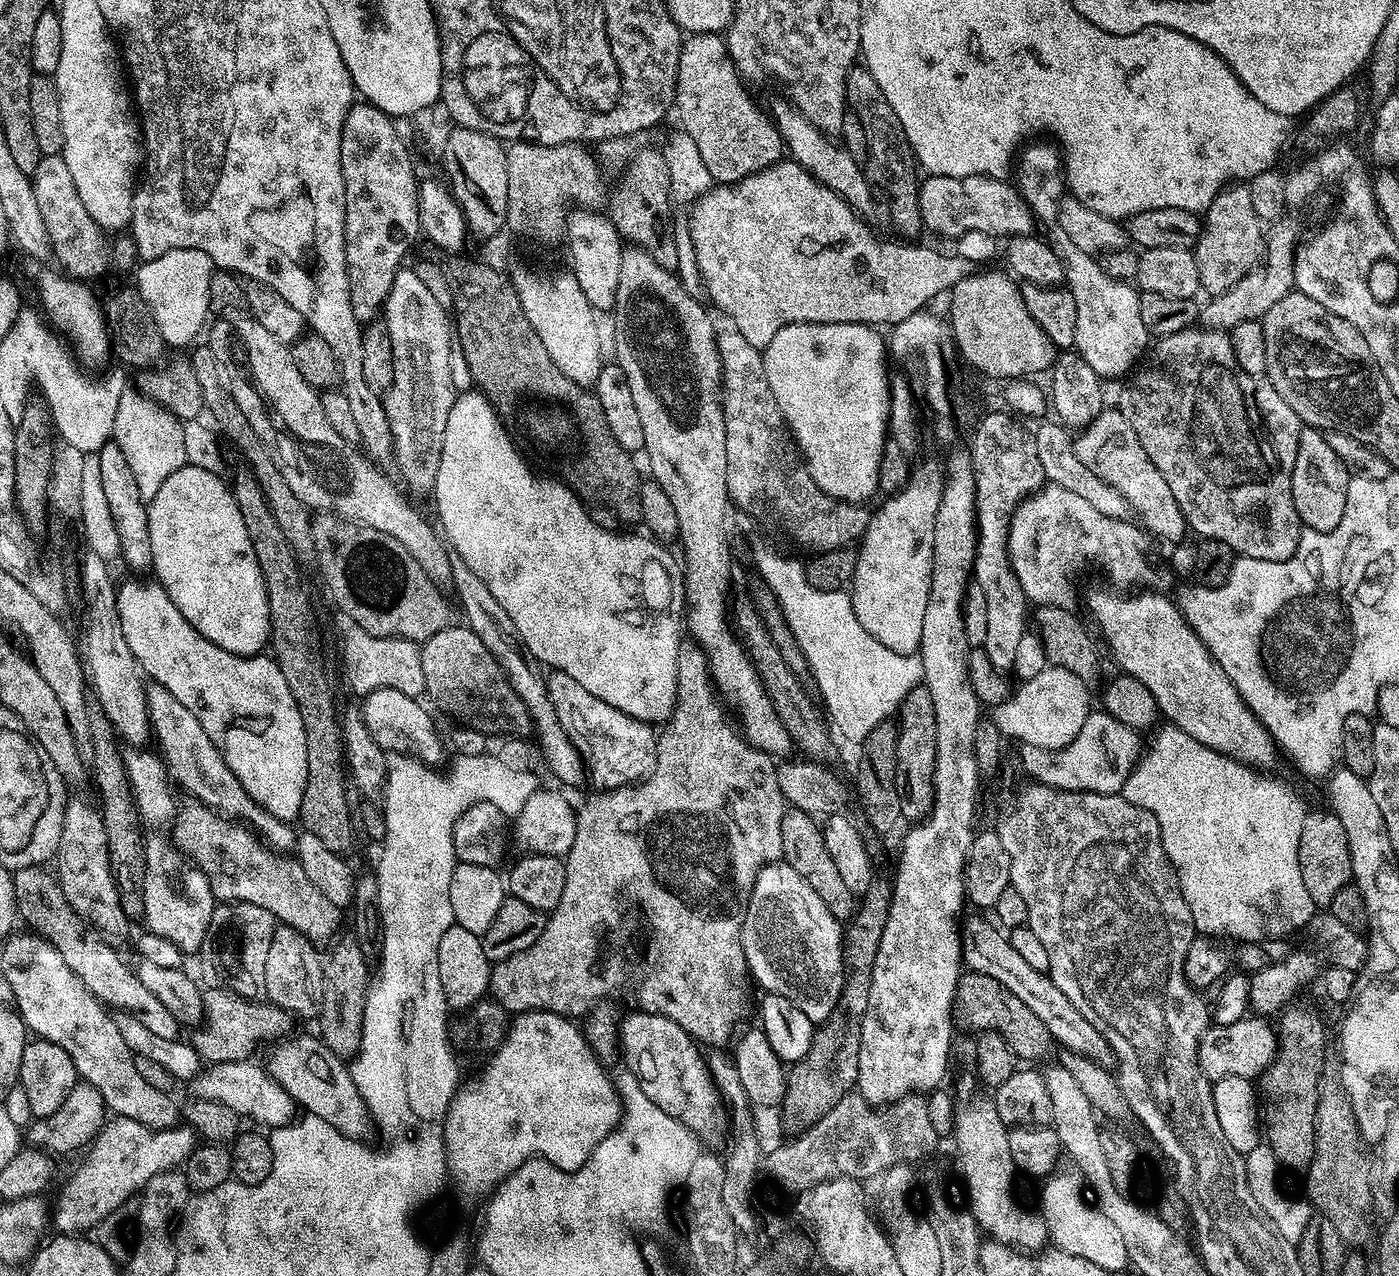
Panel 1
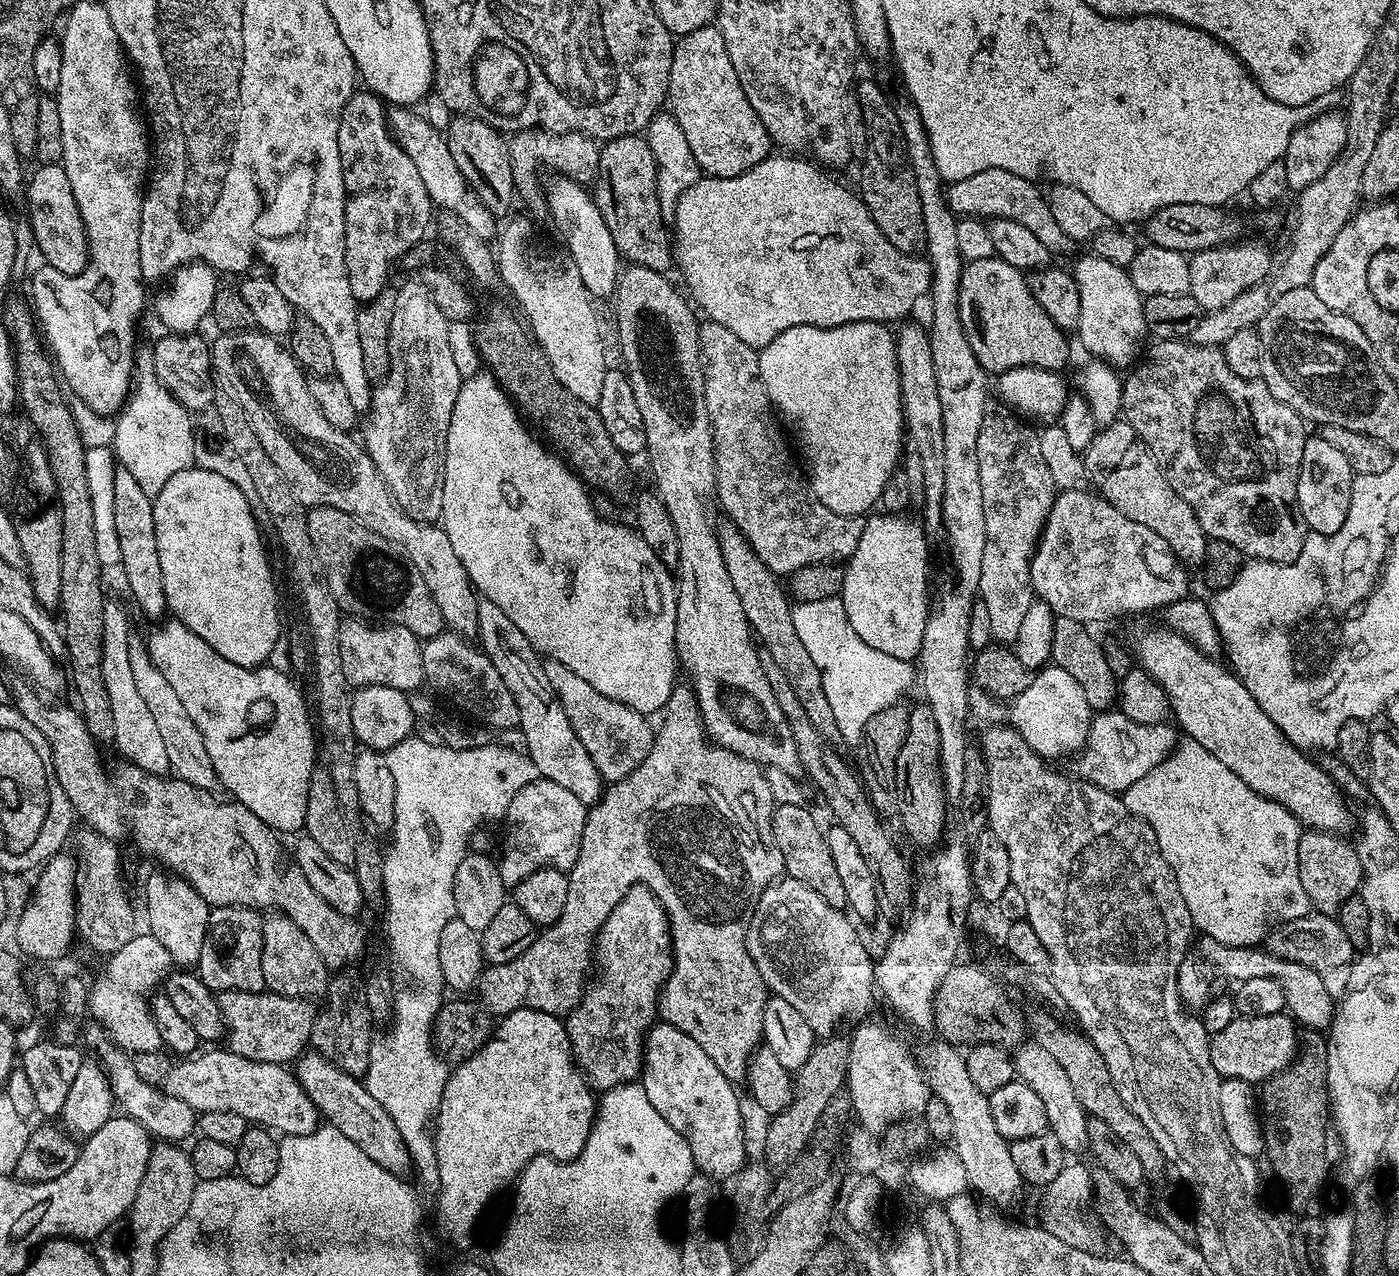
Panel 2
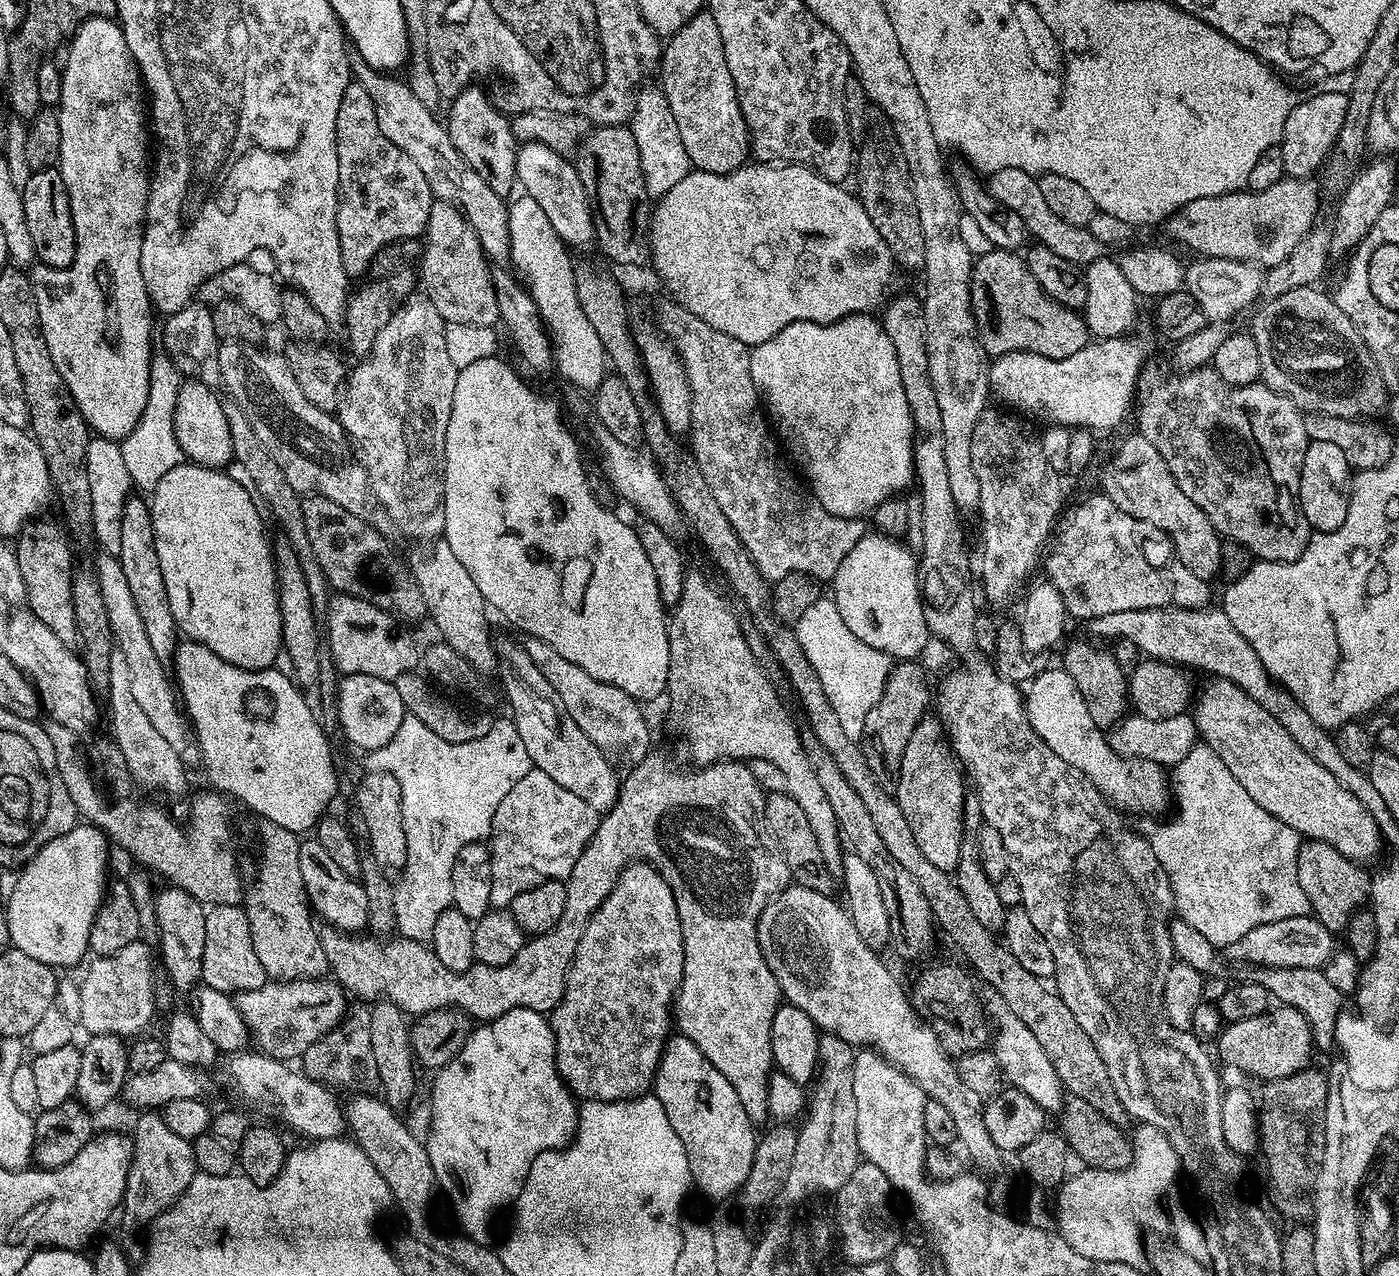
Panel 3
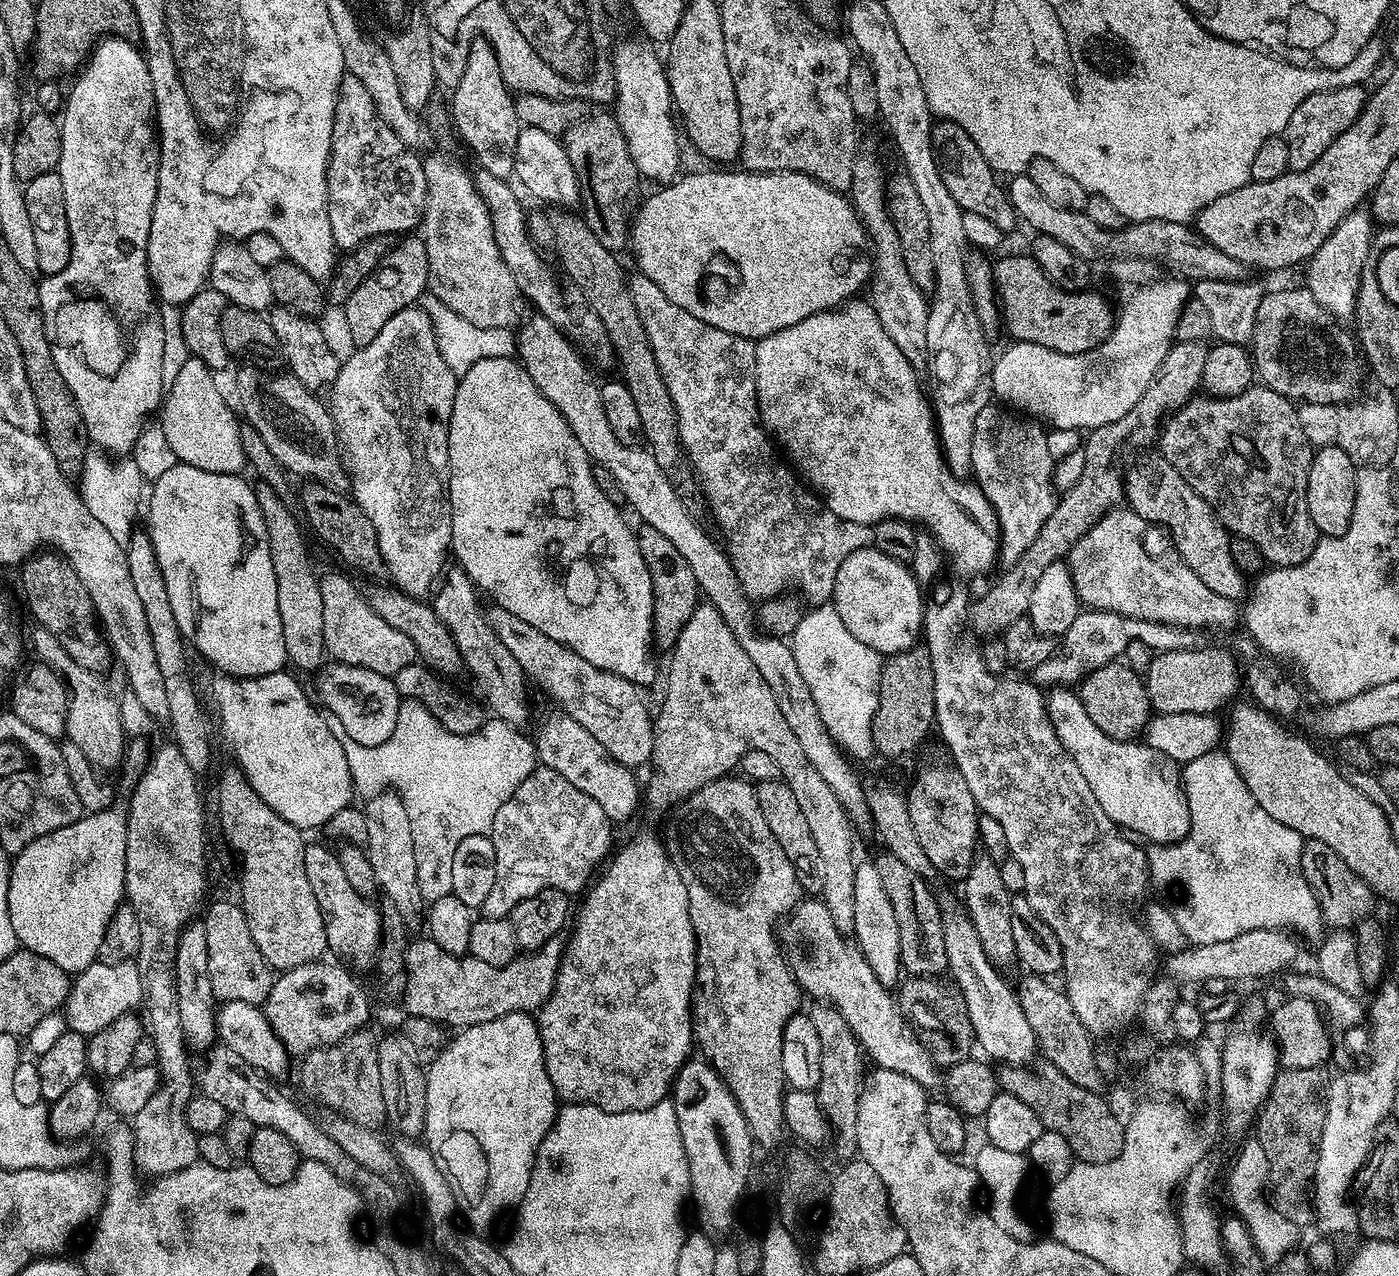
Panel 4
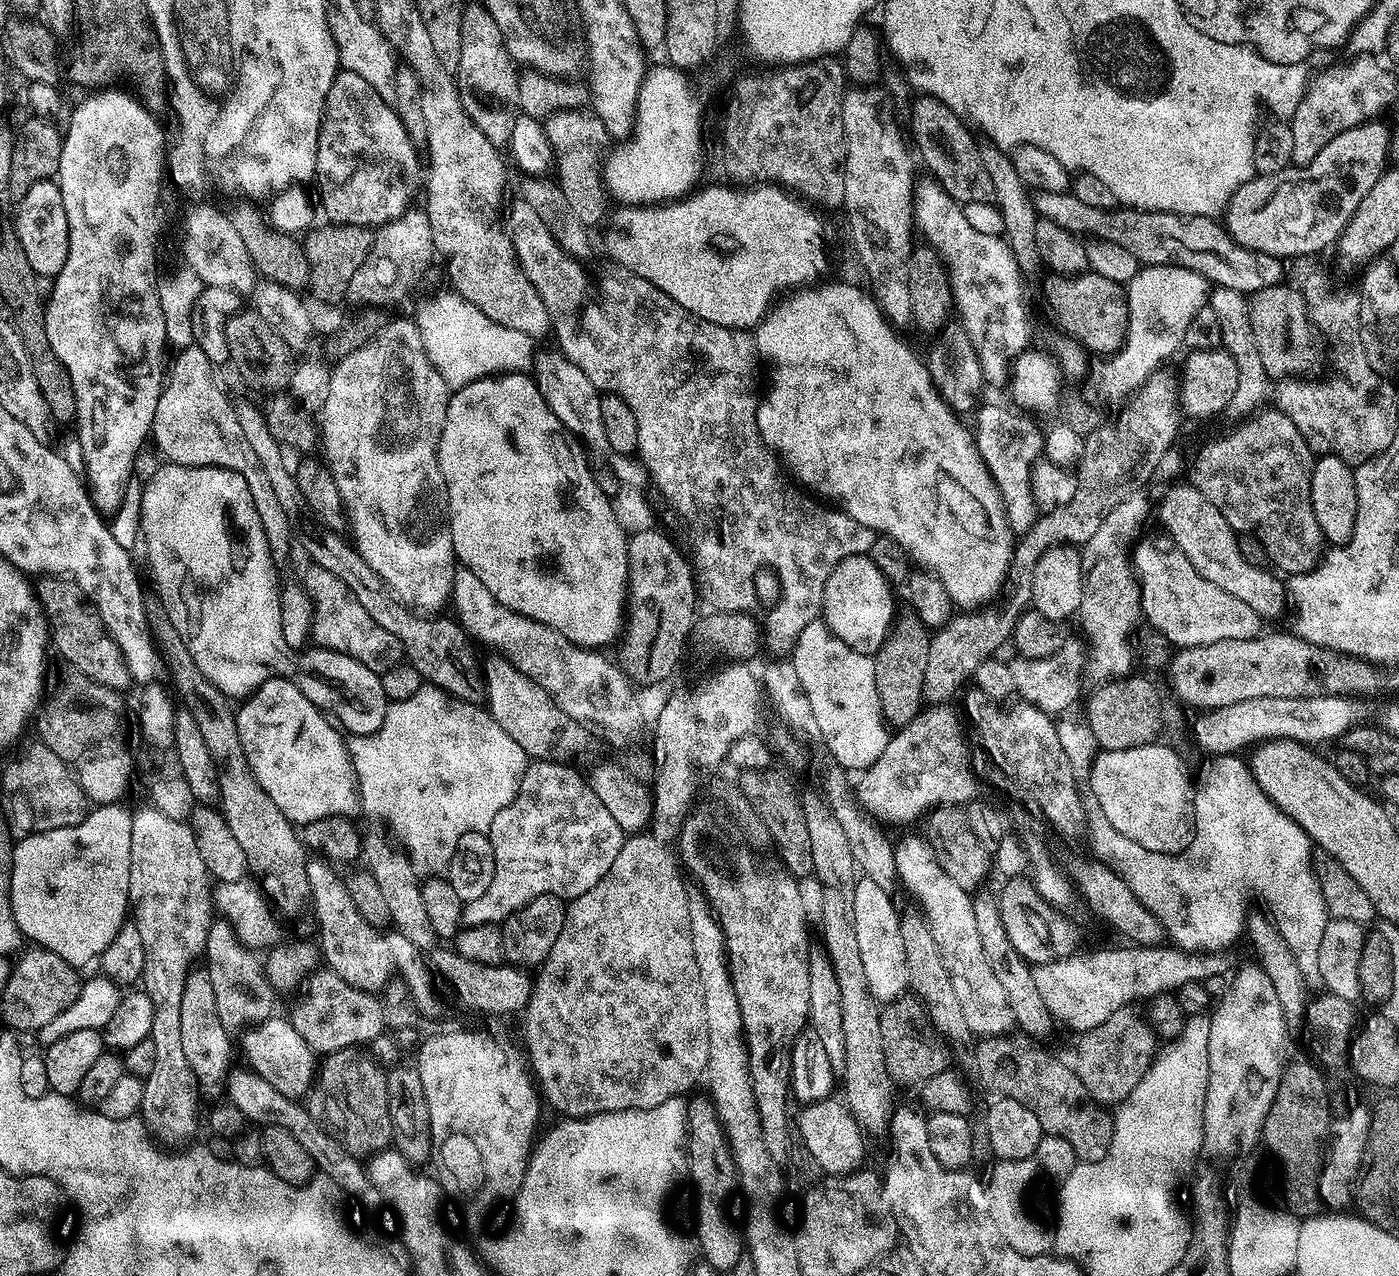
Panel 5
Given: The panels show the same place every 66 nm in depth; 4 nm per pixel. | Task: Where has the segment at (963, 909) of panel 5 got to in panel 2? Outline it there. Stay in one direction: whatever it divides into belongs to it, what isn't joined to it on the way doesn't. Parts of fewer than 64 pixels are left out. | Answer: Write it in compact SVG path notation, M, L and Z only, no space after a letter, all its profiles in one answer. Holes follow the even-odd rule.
M1024 1042L1015 1049L1014 1063L1016 1066L1016 1076L1038 1098L1042 1098L1042 1106L1046 1106L1046 1118L1048 1119L1048 1131L1058 1136L1065 1153L1088 1152L1088 1122L1084 1108L1078 1102L1078 1097L1074 1095L1074 1090L1070 1086L1070 1078L1062 1071L1062 1066L1058 1066L1057 1060L1042 1046L1035 1042Z

